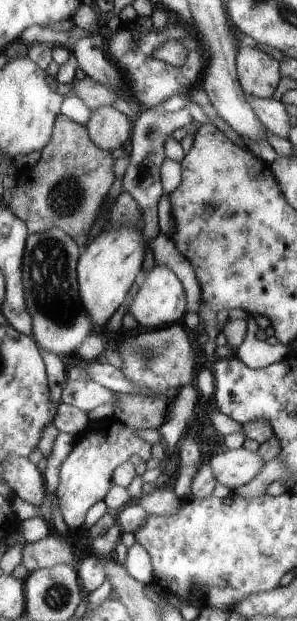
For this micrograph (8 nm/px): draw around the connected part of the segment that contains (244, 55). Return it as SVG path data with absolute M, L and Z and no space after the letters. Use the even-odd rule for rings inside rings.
M254 47L238 50L236 58L239 83L246 95L272 99L281 80L279 62Z

